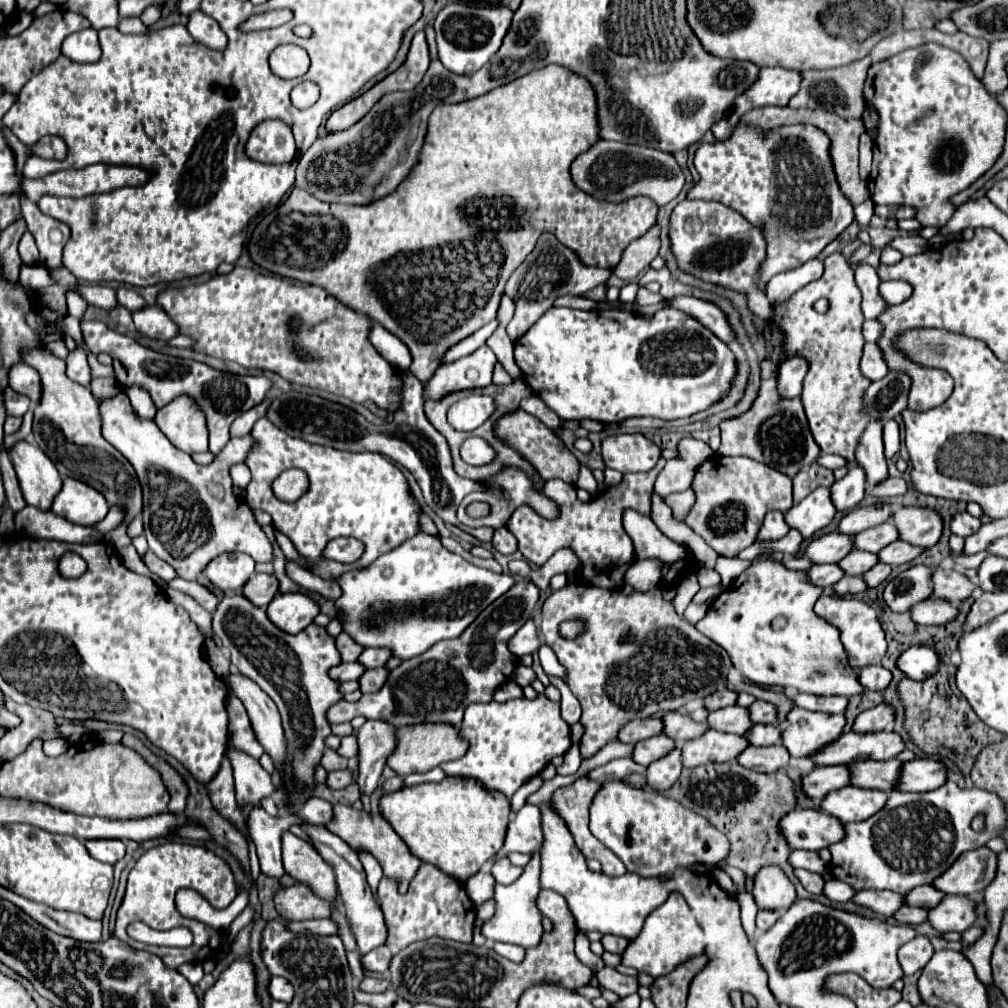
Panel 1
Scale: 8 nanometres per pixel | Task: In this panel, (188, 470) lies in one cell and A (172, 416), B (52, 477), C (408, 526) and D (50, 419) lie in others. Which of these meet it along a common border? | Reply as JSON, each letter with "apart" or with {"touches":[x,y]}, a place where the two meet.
{"A":{"touches":[169,439]},"B":"apart","C":{"touches":[250,448]},"D":{"touches":[122,455]}}

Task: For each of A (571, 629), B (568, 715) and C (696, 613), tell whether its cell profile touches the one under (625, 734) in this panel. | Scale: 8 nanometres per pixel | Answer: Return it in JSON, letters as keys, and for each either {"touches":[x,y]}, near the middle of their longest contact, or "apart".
{"A":"apart","B":"apart","C":"apart"}

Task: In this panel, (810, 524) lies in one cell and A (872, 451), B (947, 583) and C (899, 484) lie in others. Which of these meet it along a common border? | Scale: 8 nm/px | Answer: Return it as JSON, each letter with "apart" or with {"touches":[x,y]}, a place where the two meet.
{"A":"apart","B":"apart","C":"apart"}

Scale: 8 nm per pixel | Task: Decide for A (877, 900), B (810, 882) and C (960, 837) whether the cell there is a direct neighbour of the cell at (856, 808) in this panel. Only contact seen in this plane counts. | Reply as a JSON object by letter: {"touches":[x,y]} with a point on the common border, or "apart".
{"A":"apart","B":"apart","C":{"touches":[872,814]}}

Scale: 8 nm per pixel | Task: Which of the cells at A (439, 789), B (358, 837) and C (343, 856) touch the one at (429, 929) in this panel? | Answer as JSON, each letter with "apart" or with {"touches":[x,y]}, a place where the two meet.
{"A":{"touches":[443,872]},"B":{"touches":[415,873]},"C":{"touches":[384,917]}}

